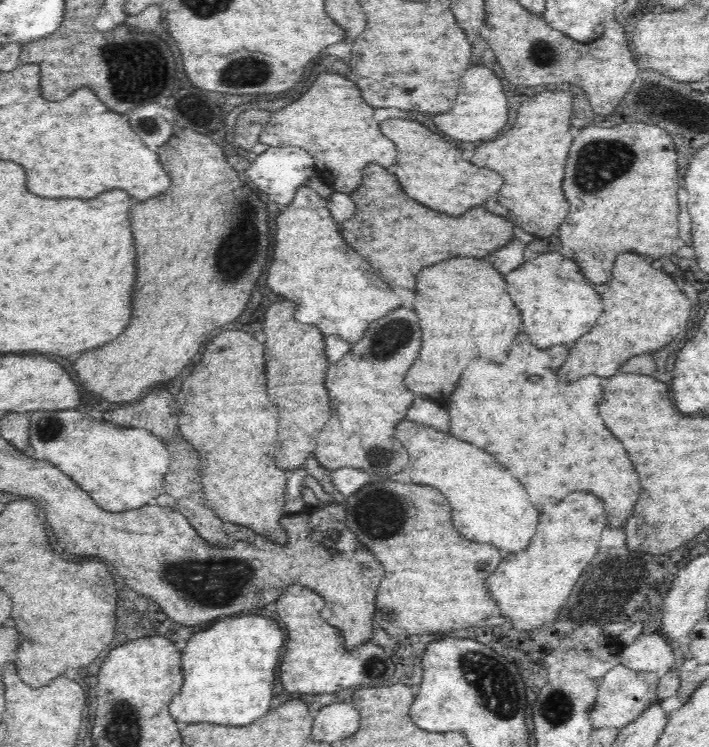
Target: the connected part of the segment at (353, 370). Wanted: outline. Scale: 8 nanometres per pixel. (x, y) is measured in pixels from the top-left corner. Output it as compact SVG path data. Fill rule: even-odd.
M404 306L371 322L348 356L330 363L326 388L330 392L330 420L320 432L316 459L329 471L352 467L378 475L398 475L409 466L409 453L394 438L394 428L406 418L414 394L404 386L408 368L420 354L422 334L414 310Z

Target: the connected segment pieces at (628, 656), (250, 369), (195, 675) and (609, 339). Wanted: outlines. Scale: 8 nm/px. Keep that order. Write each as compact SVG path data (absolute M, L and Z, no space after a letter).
M660 632L640 634L621 652L621 664L636 671L668 672L675 660L672 646Z
M224 330L210 342L178 394L178 426L182 436L200 452L204 476L201 483L218 518L230 521L234 527L247 526L276 543L285 543L281 510L288 474L274 466L278 410L266 394L264 344L254 336Z
M242 616L242 618L222 618L214 622L208 630L194 634L188 646L182 650L183 684L180 694L172 698L170 714L180 722L181 727L212 722L212 725L248 726L270 712L270 702L274 696L276 664L280 658L280 648L284 646L284 630L270 618L264 616Z
M622 252L614 264L612 278L602 292L604 312L598 324L580 338L564 366L558 370L560 378L576 380L586 374L612 376L632 356L644 352L656 352L676 338L688 324L690 300L678 290L668 272L652 268L644 258L632 252Z

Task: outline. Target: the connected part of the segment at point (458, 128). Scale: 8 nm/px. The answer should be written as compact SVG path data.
M486 66L470 68L464 74L464 78L460 78L459 92L455 105L449 112L432 116L435 125L444 134L462 142L476 142L476 140L494 138L506 126L509 114L506 96L504 96L500 78L490 68Z

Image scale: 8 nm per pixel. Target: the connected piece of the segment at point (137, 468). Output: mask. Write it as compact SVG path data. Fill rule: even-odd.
M79 408L57 411L39 410L30 413L29 442L30 454L35 459L48 461L64 471L94 502L104 510L124 512L153 503L157 496L165 493L164 480L169 469L171 456L166 446L146 428L120 428L107 421L98 421L80 412Z

